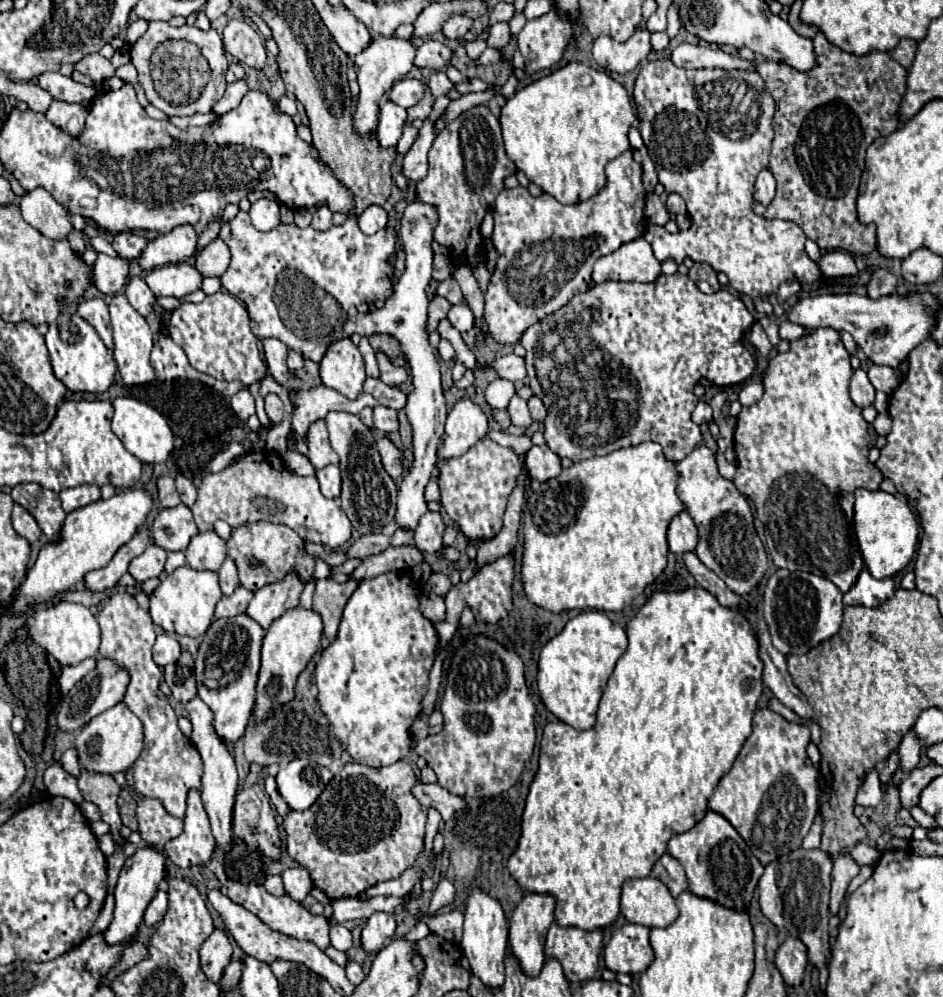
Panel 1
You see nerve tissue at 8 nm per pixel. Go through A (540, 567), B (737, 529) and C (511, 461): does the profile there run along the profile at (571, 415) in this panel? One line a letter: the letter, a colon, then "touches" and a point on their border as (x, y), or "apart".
A: touches (631, 446)
B: touches (690, 452)
C: apart

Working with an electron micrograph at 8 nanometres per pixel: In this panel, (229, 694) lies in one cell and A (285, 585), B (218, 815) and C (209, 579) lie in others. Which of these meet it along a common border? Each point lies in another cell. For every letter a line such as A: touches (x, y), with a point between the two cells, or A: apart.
A: touches (255, 620)
B: touches (213, 720)
C: touches (207, 628)

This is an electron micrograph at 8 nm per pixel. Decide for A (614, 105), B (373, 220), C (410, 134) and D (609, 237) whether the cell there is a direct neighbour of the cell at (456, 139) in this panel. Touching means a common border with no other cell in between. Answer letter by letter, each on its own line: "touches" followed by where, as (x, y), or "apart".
A: touches (504, 146)
B: apart
C: apart
D: touches (496, 196)

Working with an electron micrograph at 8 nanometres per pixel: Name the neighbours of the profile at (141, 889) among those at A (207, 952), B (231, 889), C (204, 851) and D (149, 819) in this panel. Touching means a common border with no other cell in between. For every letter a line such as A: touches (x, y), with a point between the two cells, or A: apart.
A: apart
B: apart
C: touches (166, 855)
D: touches (154, 845)

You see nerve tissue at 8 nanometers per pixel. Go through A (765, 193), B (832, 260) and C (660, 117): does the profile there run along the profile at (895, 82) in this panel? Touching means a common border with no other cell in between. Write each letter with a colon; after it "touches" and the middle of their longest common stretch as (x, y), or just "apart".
A: touches (776, 185)
B: touches (840, 250)
C: touches (742, 69)

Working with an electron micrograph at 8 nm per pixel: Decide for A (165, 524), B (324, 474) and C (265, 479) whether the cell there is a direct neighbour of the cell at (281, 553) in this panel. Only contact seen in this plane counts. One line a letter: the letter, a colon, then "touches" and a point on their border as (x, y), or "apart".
A: apart
B: apart
C: touches (272, 523)

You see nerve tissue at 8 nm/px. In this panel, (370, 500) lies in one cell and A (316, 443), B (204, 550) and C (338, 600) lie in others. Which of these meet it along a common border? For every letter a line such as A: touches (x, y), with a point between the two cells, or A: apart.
A: touches (330, 442)
B: apart
C: apart

